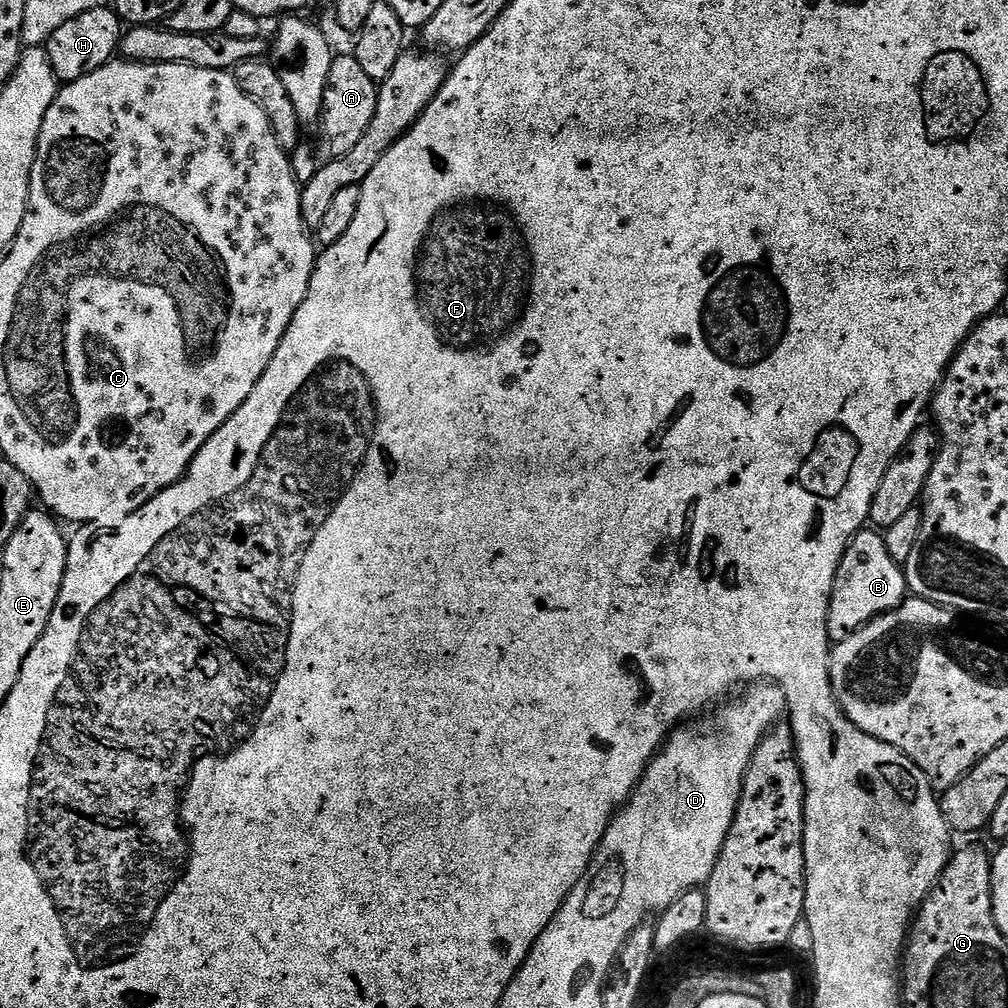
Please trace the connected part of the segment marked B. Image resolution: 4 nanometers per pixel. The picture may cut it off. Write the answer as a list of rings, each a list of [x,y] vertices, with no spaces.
[[[876,530],[868,531],[860,531],[849,542],[846,554],[842,554],[842,562],[834,578],[834,590],[830,598],[829,641],[845,640],[871,620],[877,620],[882,613],[899,608],[909,595],[904,569],[894,562],[894,558],[890,558],[890,550],[886,550],[883,535]]]

